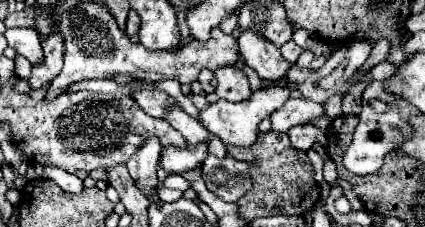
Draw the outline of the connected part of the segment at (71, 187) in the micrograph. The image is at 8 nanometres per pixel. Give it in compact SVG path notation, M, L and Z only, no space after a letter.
M48 167L48 169L44 169L43 177L56 181L64 191L70 191L70 193L80 193L84 189L82 179L78 179L76 175L68 173L68 171L60 169L60 167Z

